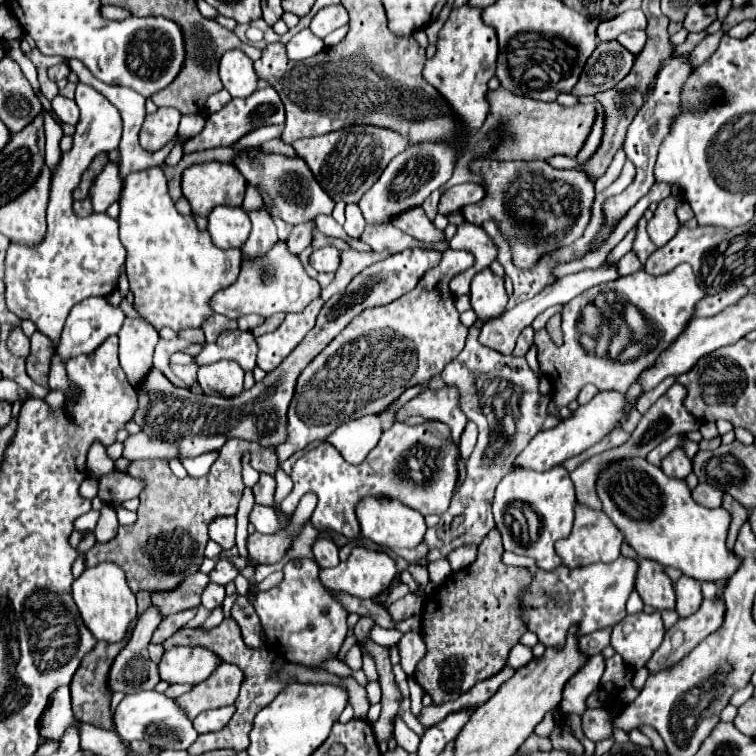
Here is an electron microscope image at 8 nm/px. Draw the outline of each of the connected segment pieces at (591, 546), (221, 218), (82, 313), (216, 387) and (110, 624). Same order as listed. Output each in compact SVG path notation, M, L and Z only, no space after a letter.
M576 503L574 513L576 513L576 519L574 519L570 537L556 543L556 551L562 557L562 563L568 567L584 567L596 561L604 561L604 563L616 561L616 557L620 557L624 535L616 529L616 525L608 519L608 515L602 511L588 509L586 505L580 505L580 503Z
M242 207L212 209L208 215L208 233L220 249L242 247L250 233L250 217Z
M88 297L72 309L66 319L60 347L60 357L70 359L82 353L92 353L104 339L116 335L124 323L120 307L112 307L104 297Z
M216 361L198 369L198 383L208 395L218 393L222 397L236 397L244 391L242 381L244 371L236 361Z
M100 563L96 567L88 567L72 583L72 595L86 627L98 641L108 641L108 643L120 641L126 633L128 623L136 617L136 597L126 583L124 571L114 563Z

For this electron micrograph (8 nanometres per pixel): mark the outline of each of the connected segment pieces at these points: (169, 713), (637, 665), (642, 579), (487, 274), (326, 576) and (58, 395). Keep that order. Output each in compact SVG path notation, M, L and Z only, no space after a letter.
M140 691L140 693L126 695L116 709L114 723L124 741L142 739L142 741L148 741L152 747L188 749L192 745L192 741L196 741L196 737L198 737L198 731L194 729L192 721L184 713L184 709L180 709L180 705L174 699L170 699L162 693L156 693L156 691Z
M658 611L626 615L620 625L612 629L612 647L624 657L624 663L638 671L642 669L652 653L660 647L664 637L664 623Z
M638 561L636 591L642 597L644 605L650 605L654 609L674 609L674 585L664 567L656 561Z
M490 269L480 271L472 279L470 299L472 299L472 309L480 319L500 315L508 303L508 293L504 289L502 277L494 275Z
M356 547L338 567L322 569L320 581L330 591L344 591L358 599L374 599L390 585L394 575L396 565L386 553Z
M50 390L44 401L49 405L51 409L58 409L64 403L65 396L61 390Z

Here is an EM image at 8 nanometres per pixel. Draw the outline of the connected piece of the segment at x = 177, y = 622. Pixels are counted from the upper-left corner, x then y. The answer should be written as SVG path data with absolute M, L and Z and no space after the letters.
M188 609L188 611L162 619L162 623L156 627L156 631L152 635L152 643L164 643L170 635L174 635L178 629L182 629L194 615L196 615L196 609Z

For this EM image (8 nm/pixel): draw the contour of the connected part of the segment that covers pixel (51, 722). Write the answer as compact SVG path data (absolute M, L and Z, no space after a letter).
M60 687L52 693L50 707L46 709L46 713L42 717L42 723L40 723L40 733L46 739L56 739L58 741L72 723L76 723L76 717L70 709L70 689Z

